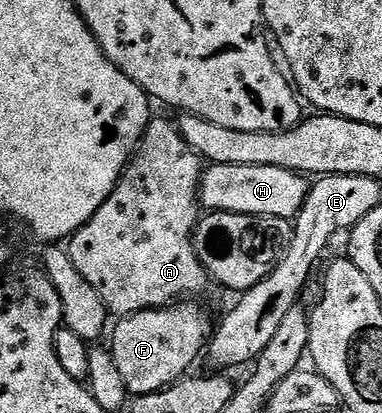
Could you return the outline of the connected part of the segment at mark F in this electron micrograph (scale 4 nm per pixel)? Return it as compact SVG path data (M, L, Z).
M183 299L174 305L167 306L166 309L146 309L140 313L130 313L127 317L118 322L119 326L110 334L111 342L109 348L113 359L117 363L117 371L121 371L121 379L125 379L125 387L128 394L140 397L156 393L166 389L168 385L174 385L176 381L183 380L188 376L191 364L199 357L199 352L204 352L209 338L213 333L213 321L211 317L190 300Z

